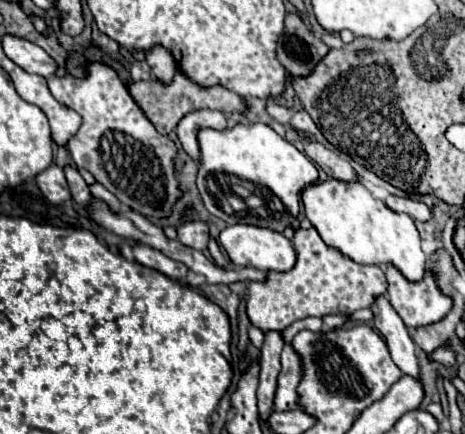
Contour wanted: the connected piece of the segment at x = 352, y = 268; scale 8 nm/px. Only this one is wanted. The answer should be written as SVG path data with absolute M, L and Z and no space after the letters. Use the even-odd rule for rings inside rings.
M297 229L293 237L293 247L297 251L297 263L291 271L267 271L269 279L265 283L249 283L249 301L247 301L247 315L251 319L251 325L259 327L261 331L281 331L287 329L293 321L303 319L307 315L329 315L329 313L353 313L363 307L371 307L377 297L387 293L387 283L385 283L385 273L379 265L359 265L341 251L329 247L323 243L319 237L317 229Z

